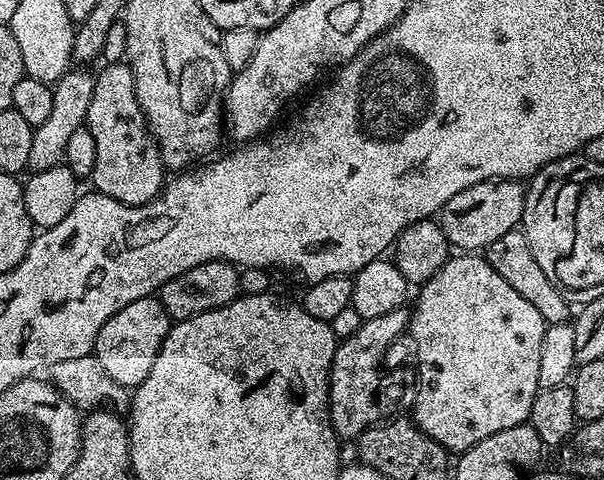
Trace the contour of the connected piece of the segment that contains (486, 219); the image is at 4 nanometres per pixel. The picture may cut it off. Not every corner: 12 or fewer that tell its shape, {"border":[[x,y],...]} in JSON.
{"border":[[495,178],[456,192],[440,225],[458,252],[519,229],[527,187]]}

